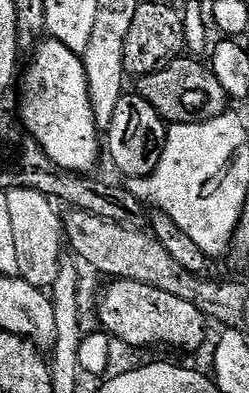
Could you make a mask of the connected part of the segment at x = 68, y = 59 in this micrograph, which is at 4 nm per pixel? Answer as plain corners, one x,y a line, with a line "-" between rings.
45,38
38,43
37,47
32,49
31,56
33,56
33,61
29,64
29,69
25,72
25,81
21,84
21,116
19,112
19,120
23,125
24,131
28,132
29,135
34,136
37,140
37,147
41,148
45,152
47,158
51,162
57,164
59,167
64,168
69,172
76,172
80,174
92,173
92,168
97,164
97,155
102,155
103,144
97,141
97,135
99,135
99,129
97,123
95,122
95,114
93,113
93,107
91,106
91,94
89,93
89,87
87,86
87,74
85,73
85,67
81,61
81,56
76,53
73,48
68,48
63,46
63,42
52,38

